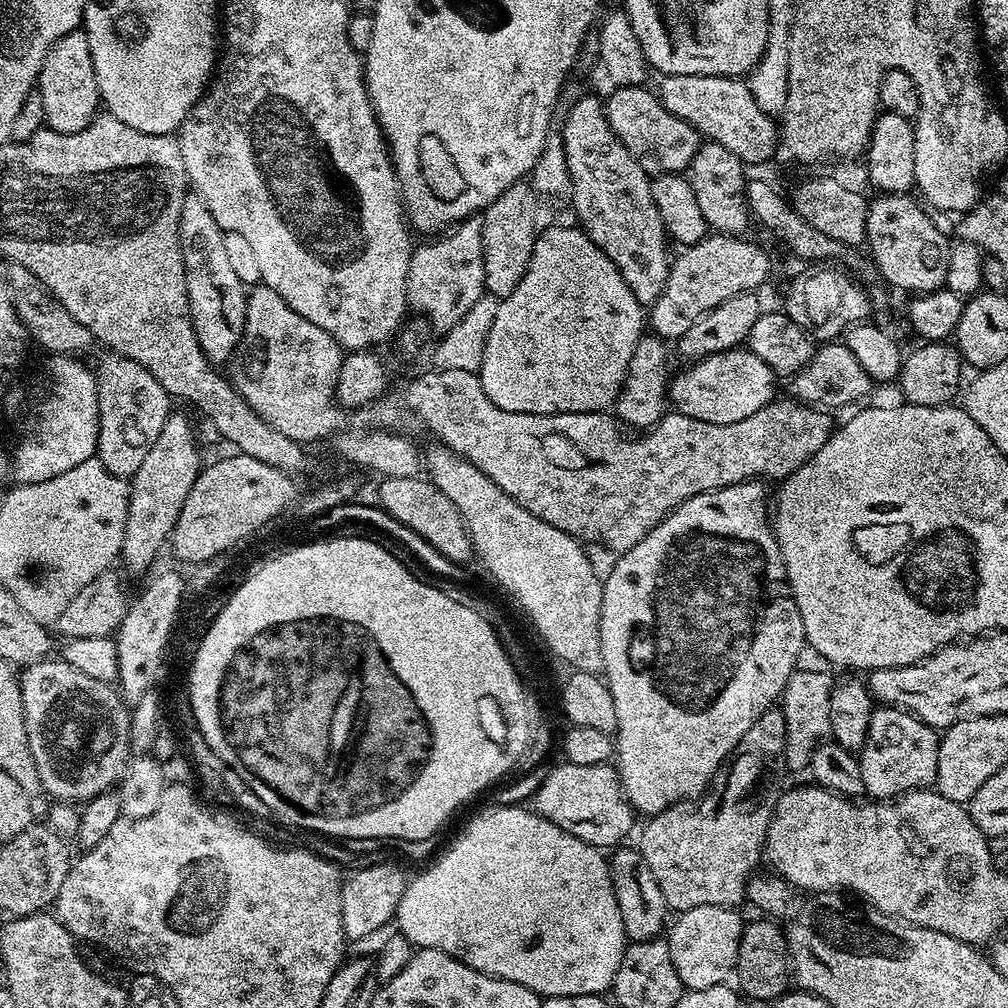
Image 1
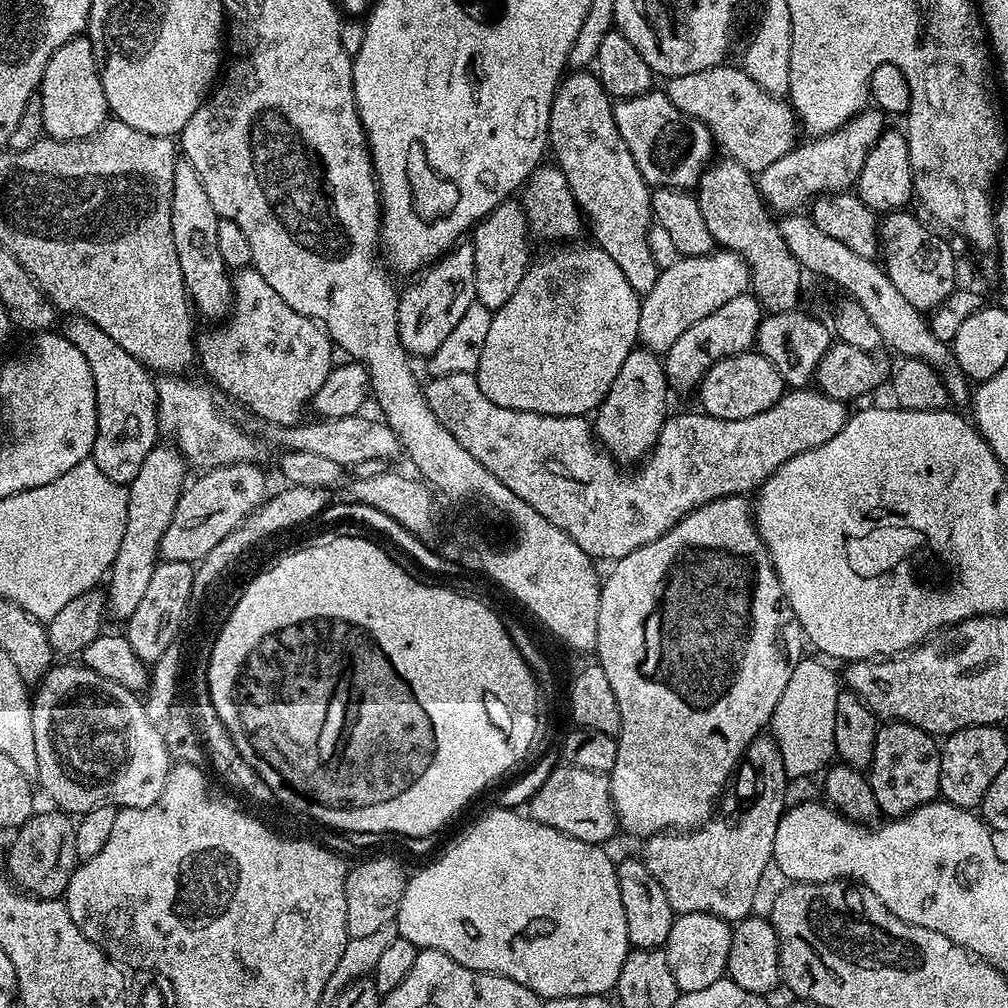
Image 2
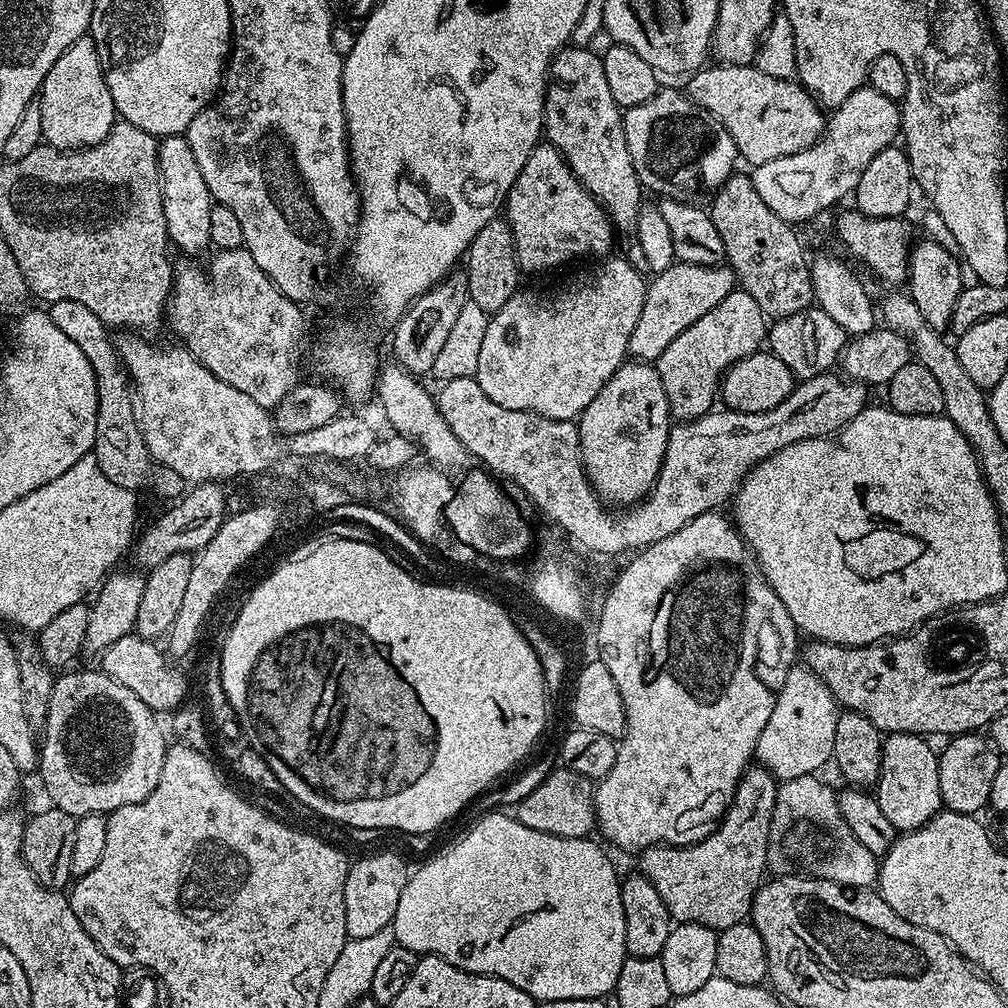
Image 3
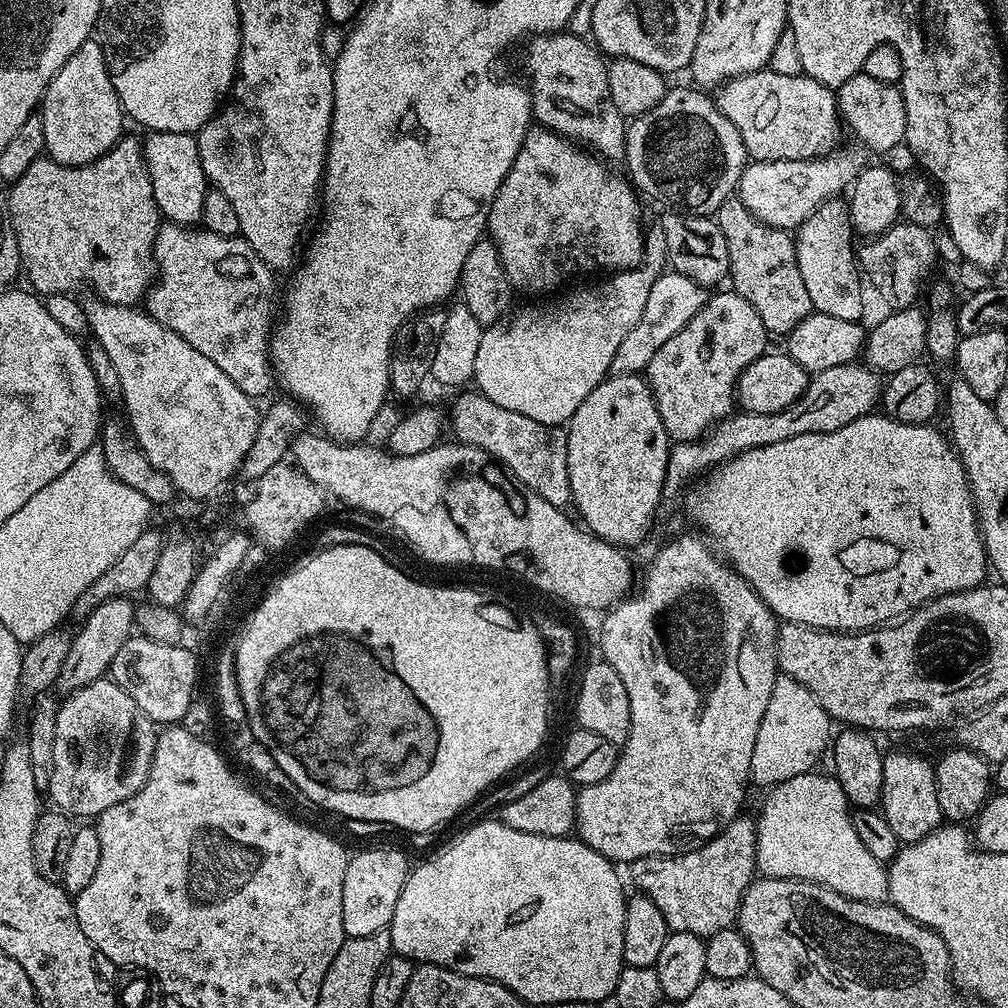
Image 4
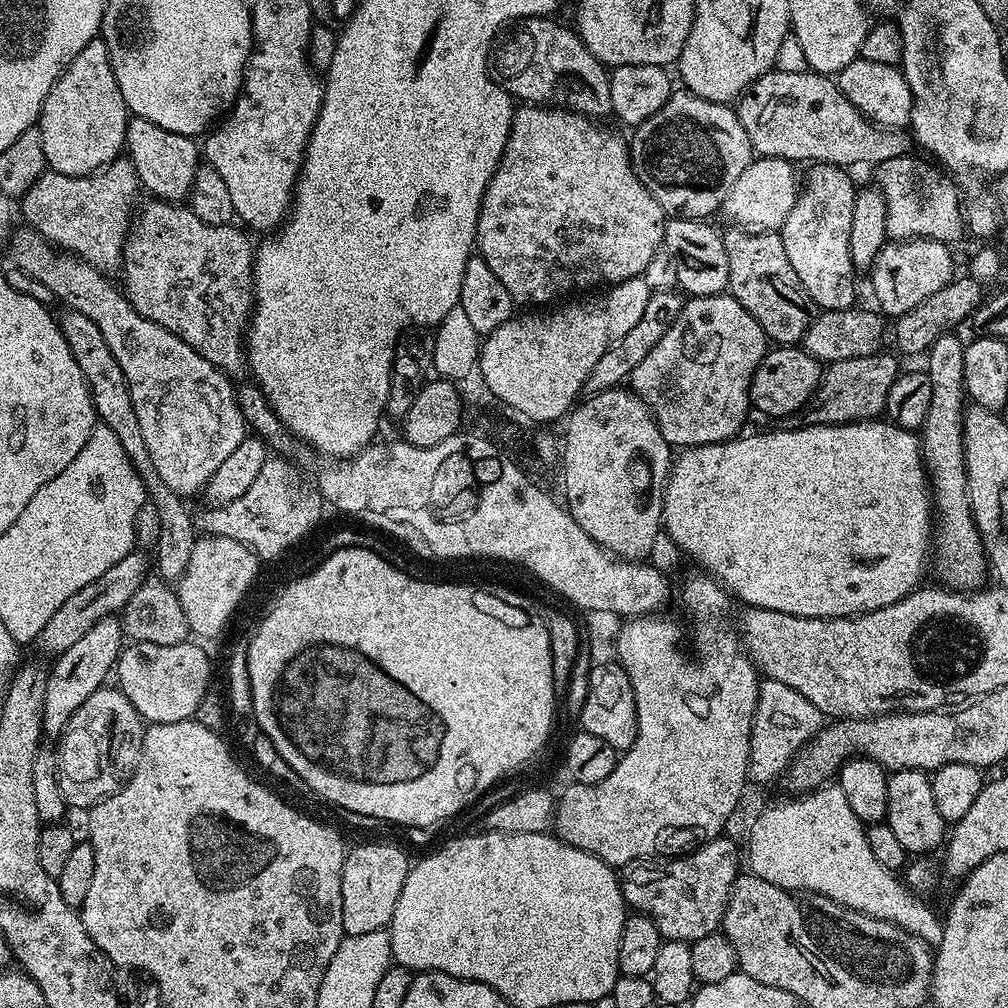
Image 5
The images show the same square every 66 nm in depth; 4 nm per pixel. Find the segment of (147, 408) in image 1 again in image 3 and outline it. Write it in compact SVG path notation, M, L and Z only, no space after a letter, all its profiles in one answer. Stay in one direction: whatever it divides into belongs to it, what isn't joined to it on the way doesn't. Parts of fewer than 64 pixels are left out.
M70 299L49 304L48 313L54 326L57 326L66 338L77 343L95 372L99 404L92 455L98 462L102 474L116 486L134 493L150 490L168 499L168 502L180 499L186 491L186 481L169 467L156 464L150 456L145 439L142 438L141 428L138 426L132 384L123 361L117 354L115 341L107 325L82 302Z

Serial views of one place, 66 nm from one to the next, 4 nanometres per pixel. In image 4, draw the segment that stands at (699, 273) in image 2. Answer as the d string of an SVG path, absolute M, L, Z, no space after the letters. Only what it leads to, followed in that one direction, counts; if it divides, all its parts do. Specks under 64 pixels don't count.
M665 272L665 276L657 275L653 279L646 306L642 306L642 318L634 322L630 334L626 334L618 350L614 350L611 371L617 376L631 372L643 373L650 358L654 358L654 354L658 354L658 350L662 350L662 346L666 346L666 342L670 342L670 338L674 338L674 334L678 334L678 330L682 330L682 326L686 326L686 322L690 322L690 318L694 318L694 314L698 314L698 310L702 310L708 301L710 292L707 287L677 272Z

